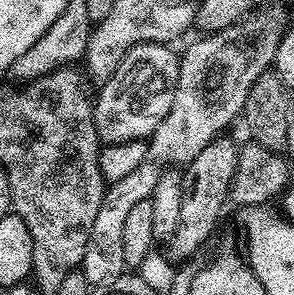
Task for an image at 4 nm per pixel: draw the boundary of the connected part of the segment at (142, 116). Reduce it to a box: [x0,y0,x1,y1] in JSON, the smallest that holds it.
[93,42,181,143]

